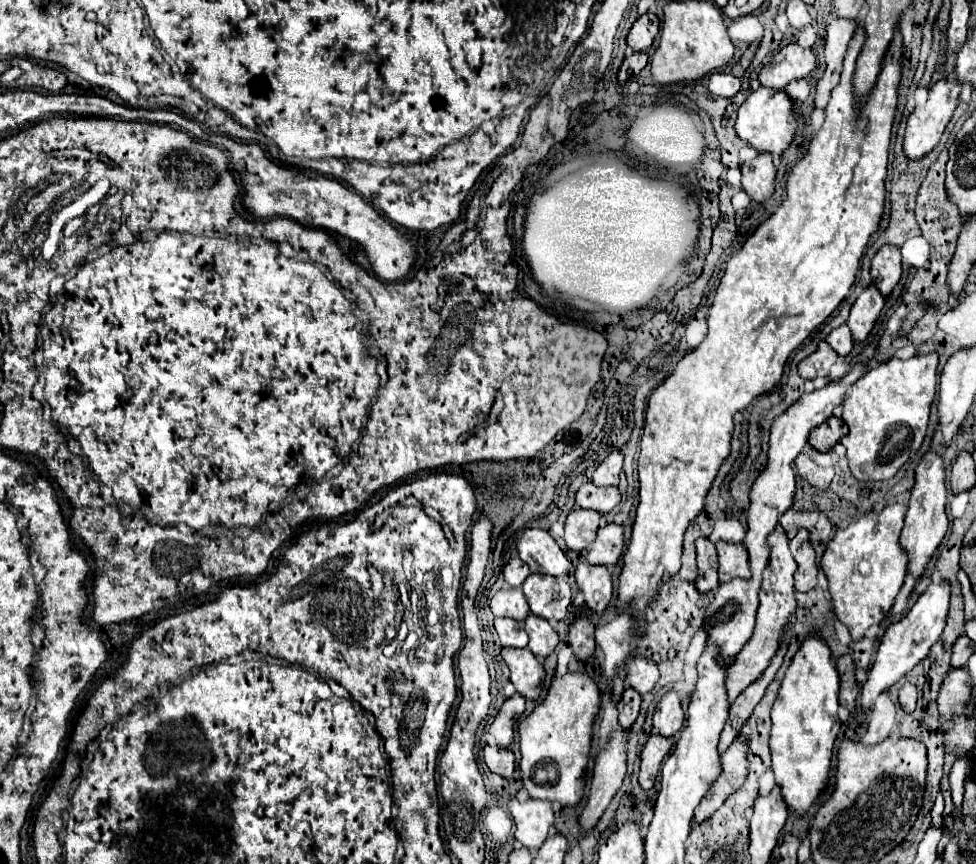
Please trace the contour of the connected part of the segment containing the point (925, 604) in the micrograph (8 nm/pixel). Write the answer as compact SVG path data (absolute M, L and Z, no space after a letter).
M948 582L930 584L926 588L926 592L918 598L918 602L912 606L912 610L900 622L894 622L892 626L888 626L888 630L884 632L884 638L878 646L876 660L874 660L872 668L868 670L868 680L862 686L862 694L860 694L862 710L868 710L874 704L874 700L878 698L878 694L882 694L886 688L896 684L908 670L912 670L920 660L924 660L924 656L928 656L932 644L940 638L940 634L946 626L948 602L950 602Z

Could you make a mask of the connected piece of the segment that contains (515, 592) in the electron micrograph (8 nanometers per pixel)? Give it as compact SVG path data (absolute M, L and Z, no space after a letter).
M504 588L490 600L490 610L494 616L506 616L514 620L524 620L530 614L528 600L520 588Z

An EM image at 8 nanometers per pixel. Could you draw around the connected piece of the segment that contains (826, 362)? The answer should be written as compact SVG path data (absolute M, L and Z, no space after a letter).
M820 342L818 350L814 354L810 354L808 358L804 358L798 364L798 374L804 380L814 380L814 378L828 378L830 374L830 366L838 360L838 354L832 350L832 346L828 342Z

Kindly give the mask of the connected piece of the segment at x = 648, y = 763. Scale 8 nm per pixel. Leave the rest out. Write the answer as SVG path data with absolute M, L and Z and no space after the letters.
M652 734L644 744L640 754L640 774L638 774L638 784L644 790L650 790L654 786L660 764L670 754L670 750L672 750L672 740L660 734Z

